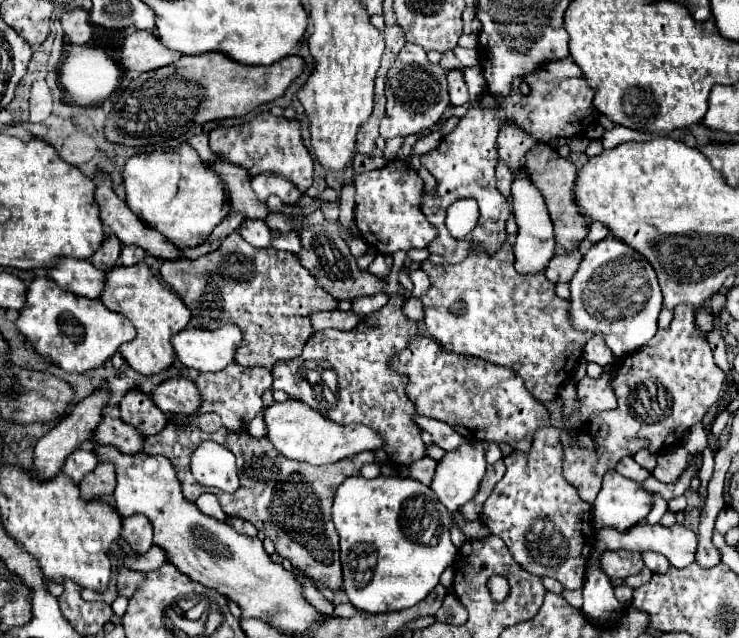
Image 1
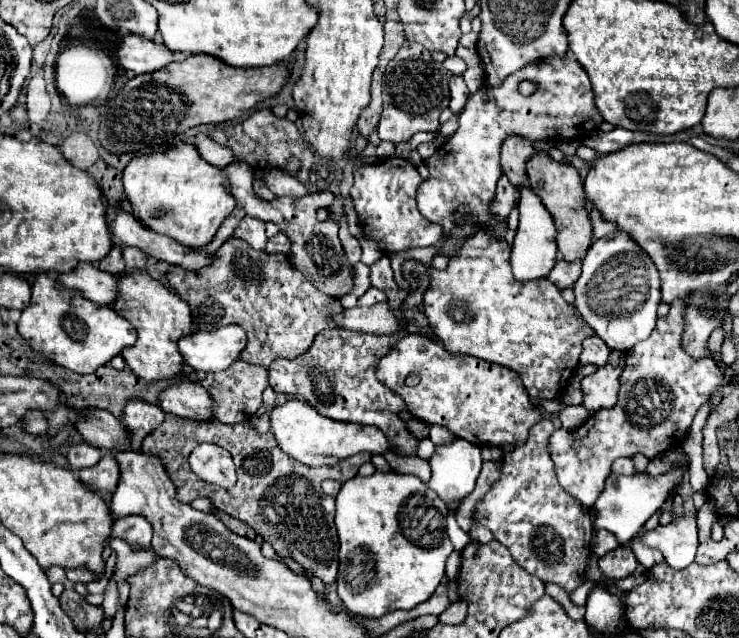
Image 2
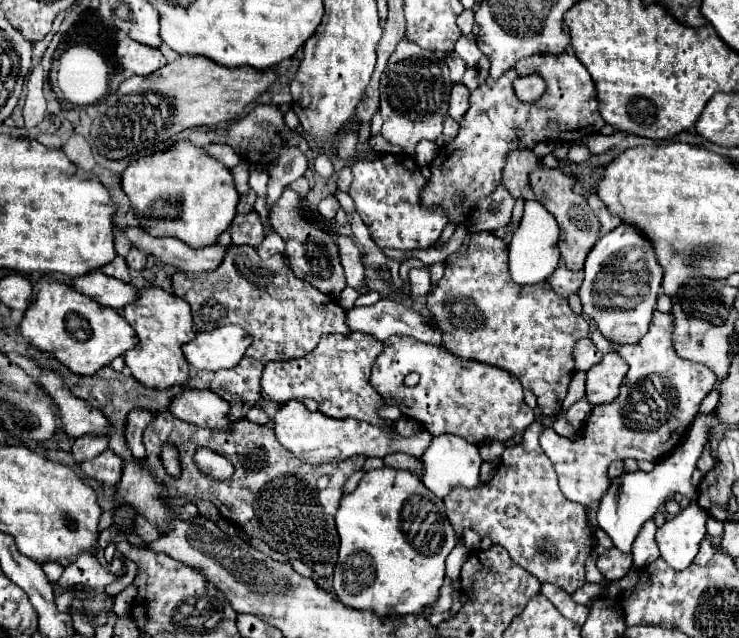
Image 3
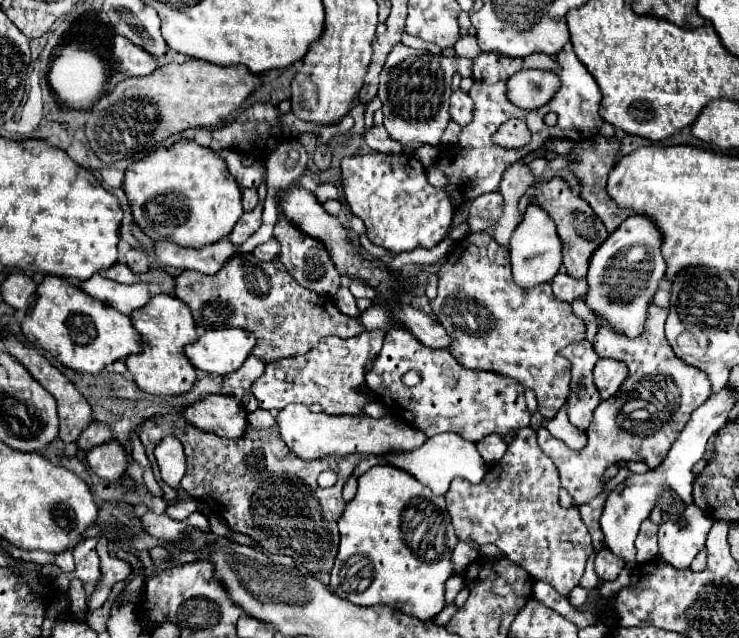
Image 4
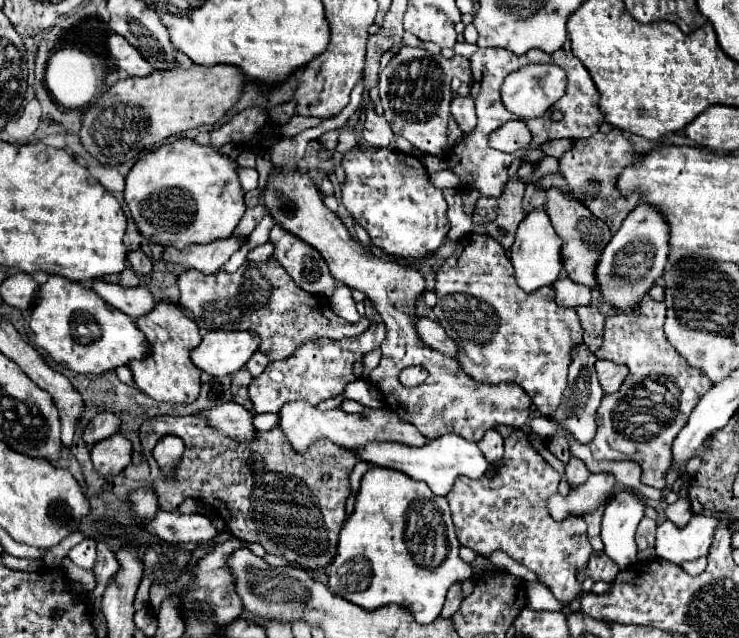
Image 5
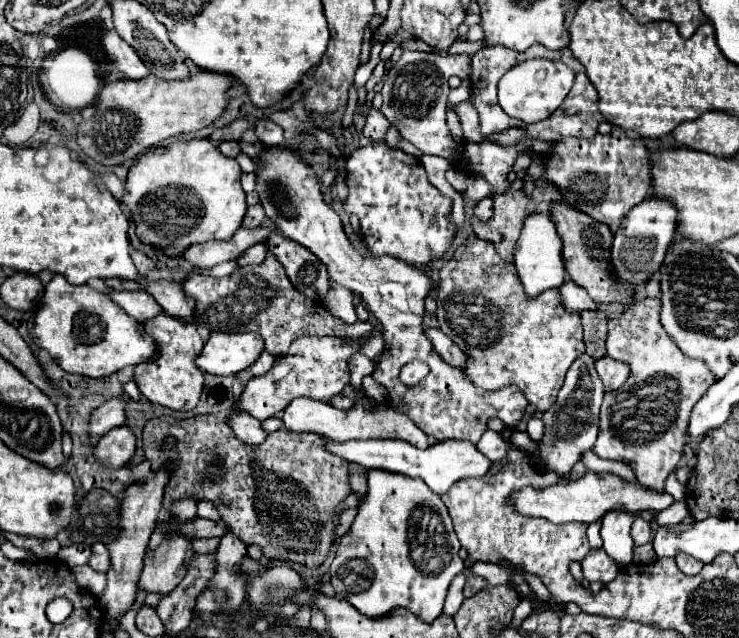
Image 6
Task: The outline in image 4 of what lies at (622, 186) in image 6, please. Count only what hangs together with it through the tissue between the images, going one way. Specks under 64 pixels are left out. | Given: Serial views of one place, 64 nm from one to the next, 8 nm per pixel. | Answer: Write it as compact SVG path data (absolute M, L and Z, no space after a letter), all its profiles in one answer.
M596 136L596 148L590 148L588 142L582 144L582 152L578 152L578 160L576 160L576 176L580 178L580 184L582 184L582 190L580 190L580 196L590 204L590 208L598 214L598 218L604 222L606 230L608 232L614 232L620 222L624 222L628 218L628 212L620 212L616 208L616 204L612 204L612 200L608 200L606 192L604 192L604 184L608 180L608 172L612 170L612 166L616 164L616 152L618 152L618 146L620 142L616 138L604 138L604 136Z

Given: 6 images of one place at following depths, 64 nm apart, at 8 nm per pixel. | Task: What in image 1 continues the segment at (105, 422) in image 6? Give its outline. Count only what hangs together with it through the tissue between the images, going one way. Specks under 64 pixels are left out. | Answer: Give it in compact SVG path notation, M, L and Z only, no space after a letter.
M78 448L72 456L68 456L62 472L64 472L68 478L72 478L74 484L80 484L82 478L96 468L96 464L98 464L98 460L96 460L96 456L94 456L92 450L88 450L88 448Z

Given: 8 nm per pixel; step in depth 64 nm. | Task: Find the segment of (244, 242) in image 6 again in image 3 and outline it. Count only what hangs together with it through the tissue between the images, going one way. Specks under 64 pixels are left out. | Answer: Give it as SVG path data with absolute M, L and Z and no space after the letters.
M124 228L124 236L134 248L140 248L146 254L152 254L164 264L176 266L186 272L204 272L212 270L220 264L220 258L224 258L224 246L208 246L194 250L186 244L182 244L176 238L156 238L148 236L142 228Z

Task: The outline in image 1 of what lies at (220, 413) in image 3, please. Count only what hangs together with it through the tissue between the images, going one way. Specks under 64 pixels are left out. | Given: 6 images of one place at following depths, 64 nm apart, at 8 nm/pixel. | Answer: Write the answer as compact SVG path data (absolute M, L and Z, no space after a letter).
M176 376L176 378L170 378L162 384L158 384L152 392L152 400L166 414L170 414L170 412L190 414L192 410L198 408L200 394L196 392L192 380L188 380L184 376Z

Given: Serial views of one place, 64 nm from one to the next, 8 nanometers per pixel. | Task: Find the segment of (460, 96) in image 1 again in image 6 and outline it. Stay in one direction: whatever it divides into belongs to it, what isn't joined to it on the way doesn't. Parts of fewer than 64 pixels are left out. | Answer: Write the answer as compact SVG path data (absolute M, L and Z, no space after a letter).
M464 100L464 102L456 104L452 110L454 110L454 112L458 114L458 118L460 118L460 124L462 124L462 130L464 130L464 138L466 138L468 142L480 140L478 112L476 112L476 108L472 106L472 102L470 102L470 100Z

